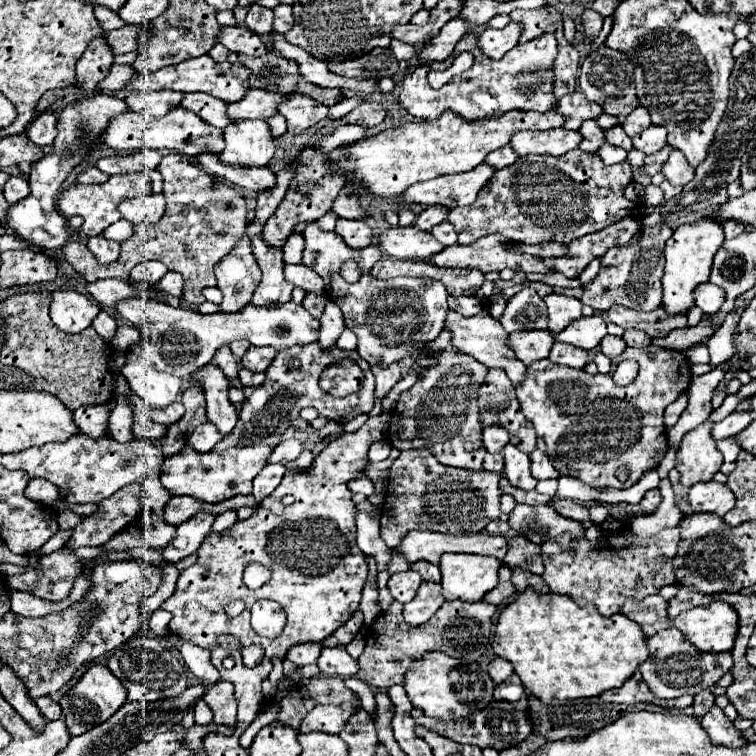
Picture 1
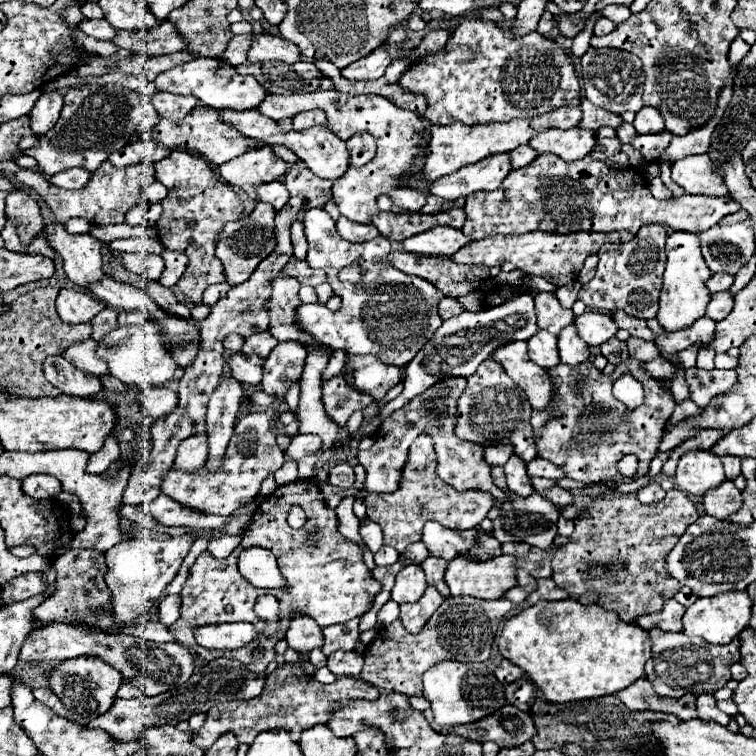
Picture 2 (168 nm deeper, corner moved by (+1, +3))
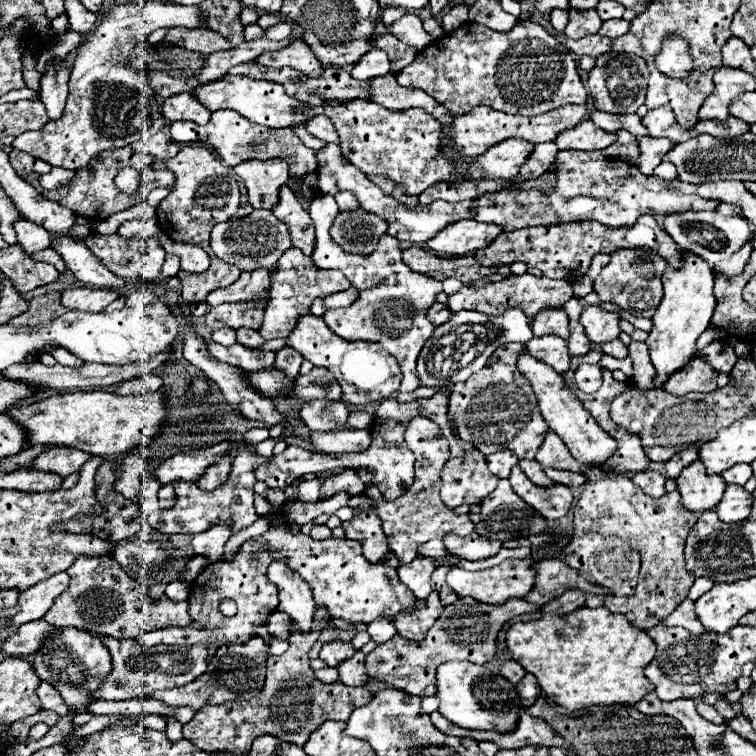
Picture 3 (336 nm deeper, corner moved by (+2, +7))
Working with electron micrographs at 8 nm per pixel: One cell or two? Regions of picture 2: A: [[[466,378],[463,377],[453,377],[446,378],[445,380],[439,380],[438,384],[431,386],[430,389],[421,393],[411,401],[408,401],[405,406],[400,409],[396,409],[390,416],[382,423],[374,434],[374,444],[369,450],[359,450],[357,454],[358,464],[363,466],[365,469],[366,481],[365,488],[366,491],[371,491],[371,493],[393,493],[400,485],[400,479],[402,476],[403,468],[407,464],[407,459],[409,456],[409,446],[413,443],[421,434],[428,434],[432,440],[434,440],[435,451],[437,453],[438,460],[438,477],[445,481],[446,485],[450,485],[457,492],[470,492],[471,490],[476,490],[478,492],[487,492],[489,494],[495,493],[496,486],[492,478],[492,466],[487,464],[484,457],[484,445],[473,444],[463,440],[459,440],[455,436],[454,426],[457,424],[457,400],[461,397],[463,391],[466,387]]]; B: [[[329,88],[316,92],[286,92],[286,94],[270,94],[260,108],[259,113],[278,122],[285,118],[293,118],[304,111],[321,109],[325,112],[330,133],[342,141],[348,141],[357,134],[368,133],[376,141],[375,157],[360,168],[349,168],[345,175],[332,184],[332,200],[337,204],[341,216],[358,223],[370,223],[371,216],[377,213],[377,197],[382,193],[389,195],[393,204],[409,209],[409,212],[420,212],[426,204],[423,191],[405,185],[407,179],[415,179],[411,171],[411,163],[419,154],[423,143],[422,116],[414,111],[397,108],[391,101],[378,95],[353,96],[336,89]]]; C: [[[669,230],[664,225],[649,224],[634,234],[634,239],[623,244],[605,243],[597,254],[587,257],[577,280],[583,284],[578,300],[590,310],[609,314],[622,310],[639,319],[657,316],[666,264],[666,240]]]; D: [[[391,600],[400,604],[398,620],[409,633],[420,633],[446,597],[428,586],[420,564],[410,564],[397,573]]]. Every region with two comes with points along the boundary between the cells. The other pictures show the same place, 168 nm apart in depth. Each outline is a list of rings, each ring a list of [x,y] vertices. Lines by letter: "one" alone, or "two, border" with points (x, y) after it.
A: one
B: one
C: two, border (597, 254), (598, 262), (594, 274), (583, 285)
D: two, border (427, 585), (418, 600), (400, 604)

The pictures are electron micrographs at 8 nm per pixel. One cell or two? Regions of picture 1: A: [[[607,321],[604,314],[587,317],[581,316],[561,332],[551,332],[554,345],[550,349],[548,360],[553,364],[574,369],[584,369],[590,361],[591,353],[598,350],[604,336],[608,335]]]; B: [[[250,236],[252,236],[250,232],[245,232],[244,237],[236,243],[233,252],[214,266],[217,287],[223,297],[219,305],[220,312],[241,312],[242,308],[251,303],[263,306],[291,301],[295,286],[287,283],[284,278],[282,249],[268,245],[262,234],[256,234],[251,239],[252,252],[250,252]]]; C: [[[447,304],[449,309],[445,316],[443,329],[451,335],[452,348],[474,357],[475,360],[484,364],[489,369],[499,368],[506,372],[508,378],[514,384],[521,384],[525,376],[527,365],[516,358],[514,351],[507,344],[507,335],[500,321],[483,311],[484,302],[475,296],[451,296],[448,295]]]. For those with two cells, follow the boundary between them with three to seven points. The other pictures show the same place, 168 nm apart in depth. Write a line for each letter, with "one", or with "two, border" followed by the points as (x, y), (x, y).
A: two, border (555, 341), (569, 343), (590, 353)
B: two, border (252, 251), (260, 270), (260, 279), (252, 294), (251, 302)
C: two, border (449, 309), (458, 311), (466, 316), (474, 315), (480, 310), (482, 311)

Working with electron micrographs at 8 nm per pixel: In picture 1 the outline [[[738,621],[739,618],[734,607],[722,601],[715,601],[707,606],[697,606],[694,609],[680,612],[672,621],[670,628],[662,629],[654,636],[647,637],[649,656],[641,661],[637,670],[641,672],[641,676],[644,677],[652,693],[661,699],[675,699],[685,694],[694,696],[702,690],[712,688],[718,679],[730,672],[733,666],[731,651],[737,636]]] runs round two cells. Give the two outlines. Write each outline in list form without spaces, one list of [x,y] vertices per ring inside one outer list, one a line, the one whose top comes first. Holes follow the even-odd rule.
[[[715,601],[680,612],[672,624],[699,652],[719,654],[732,651],[738,621],[734,607]]]
[[[673,624],[670,628],[647,637],[647,647],[649,656],[641,661],[637,670],[641,672],[652,693],[661,699],[675,699],[685,694],[694,696],[702,690],[712,688],[733,666],[731,652],[699,652]]]

